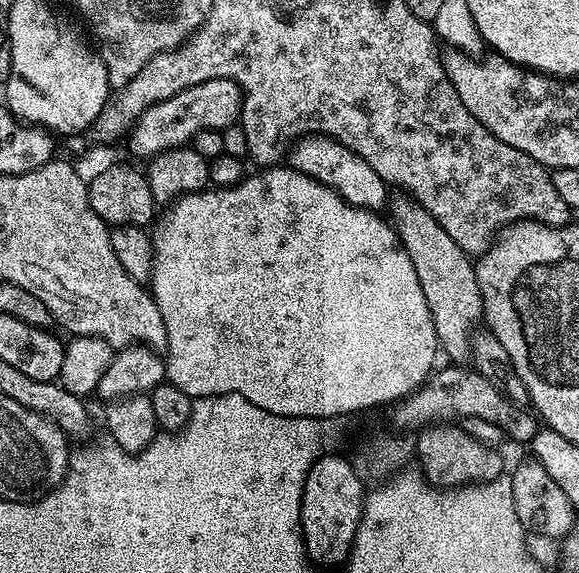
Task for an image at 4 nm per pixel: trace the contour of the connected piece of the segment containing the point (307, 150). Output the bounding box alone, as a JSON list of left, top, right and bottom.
[287,135,386,211]

